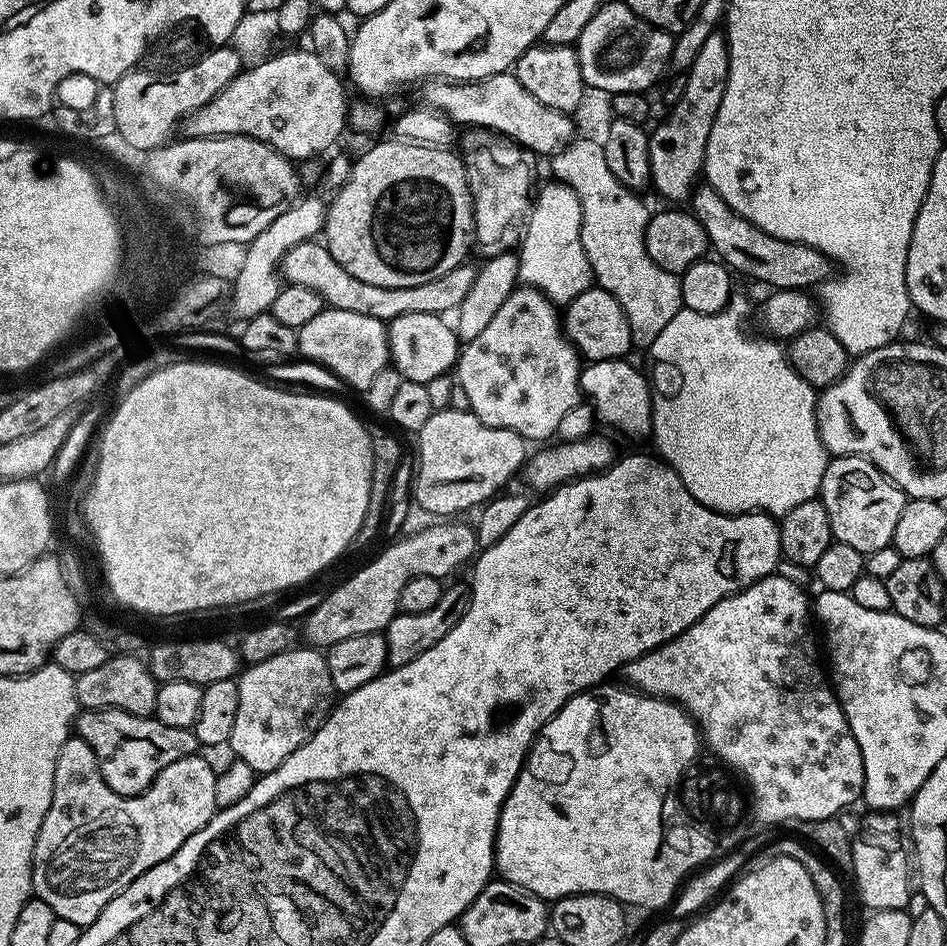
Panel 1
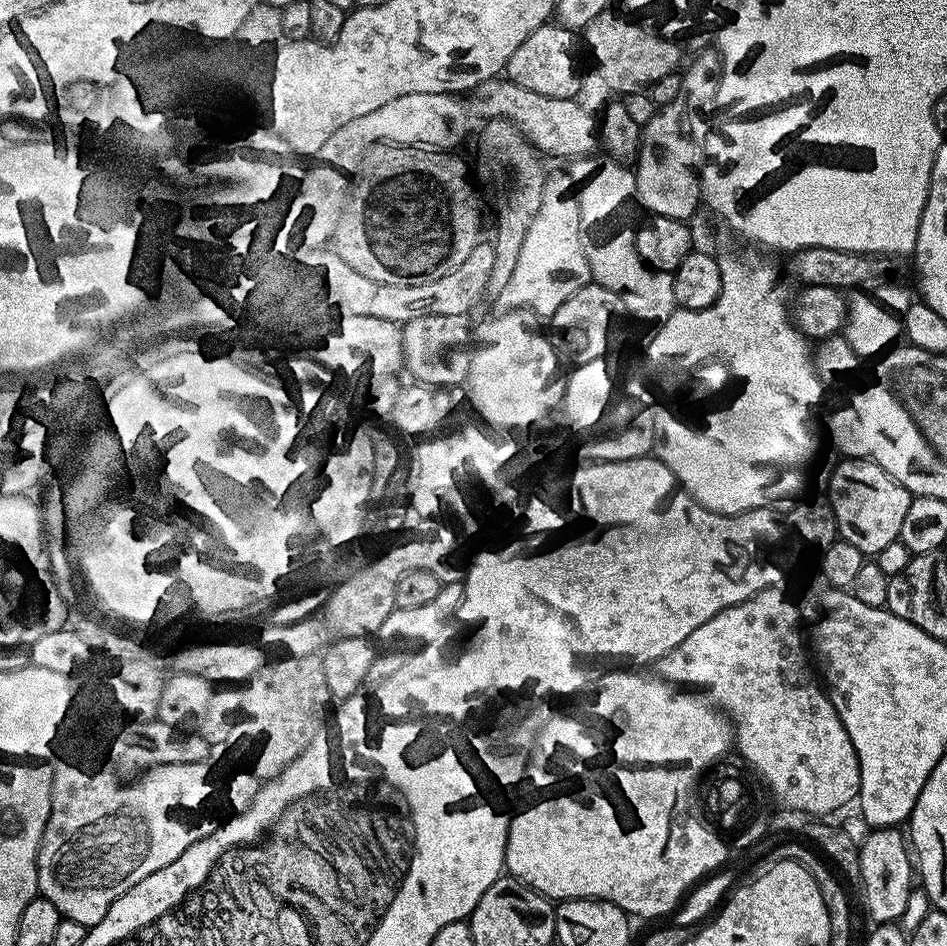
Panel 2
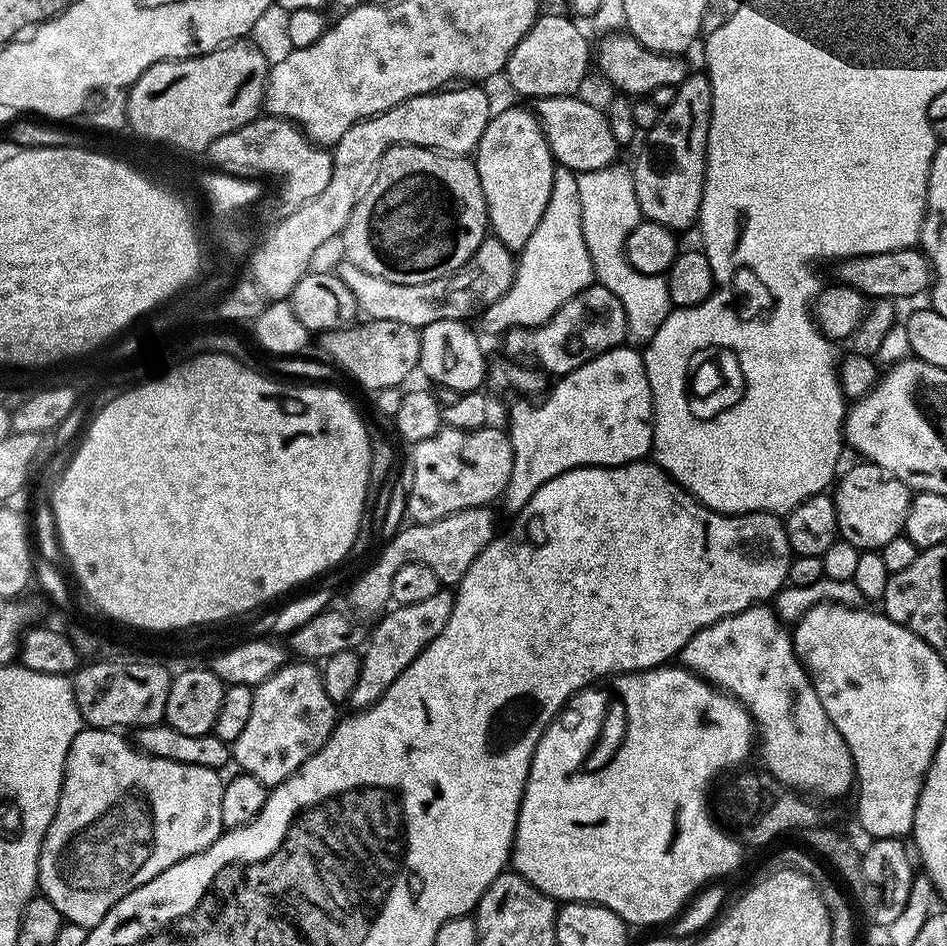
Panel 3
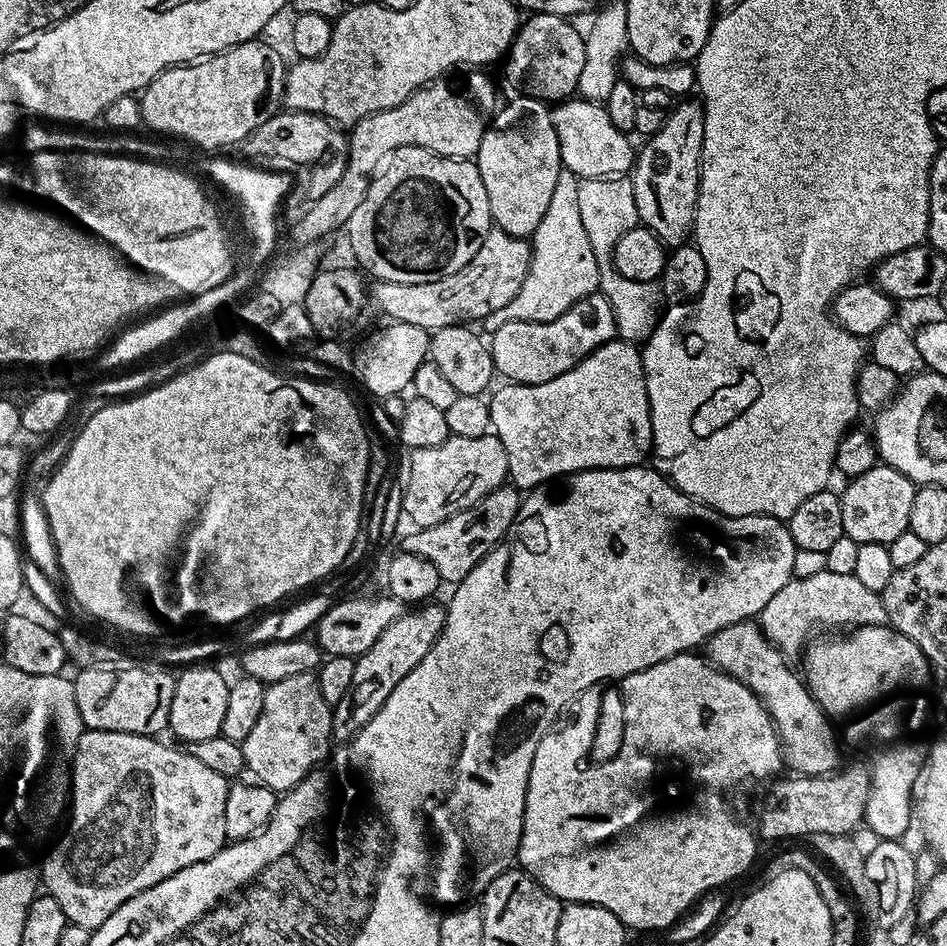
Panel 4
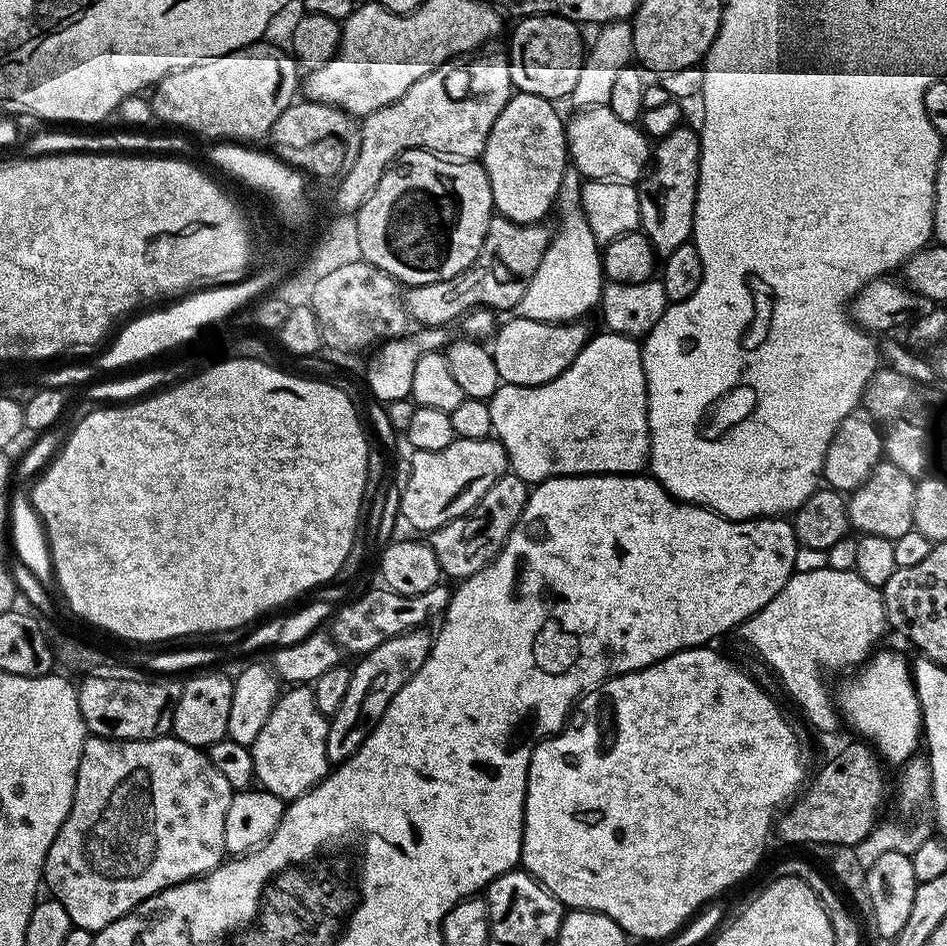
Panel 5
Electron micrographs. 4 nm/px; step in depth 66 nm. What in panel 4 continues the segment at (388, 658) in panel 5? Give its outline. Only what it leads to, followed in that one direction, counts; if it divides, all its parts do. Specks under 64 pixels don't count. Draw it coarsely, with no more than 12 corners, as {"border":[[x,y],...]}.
{"border":[[445,605],[401,611],[332,709],[333,741],[354,739],[430,654]]}

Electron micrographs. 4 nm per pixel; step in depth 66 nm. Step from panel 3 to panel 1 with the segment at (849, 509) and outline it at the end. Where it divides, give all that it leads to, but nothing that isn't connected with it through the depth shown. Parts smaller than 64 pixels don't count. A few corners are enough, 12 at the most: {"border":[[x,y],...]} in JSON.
{"border":[[860,456],[829,459],[818,499],[833,541],[891,545],[906,497]]}

